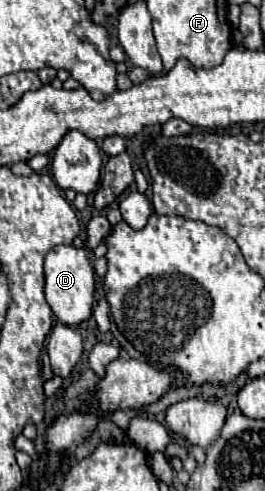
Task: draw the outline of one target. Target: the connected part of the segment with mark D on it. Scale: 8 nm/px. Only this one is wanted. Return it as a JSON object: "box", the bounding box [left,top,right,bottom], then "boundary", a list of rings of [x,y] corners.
{"box":[45,245,95,327],"boundary":[[[59,245],[45,255],[45,297],[51,311],[61,323],[77,327],[87,321],[93,309],[93,293],[95,271],[85,249],[75,249],[73,245]]]}

